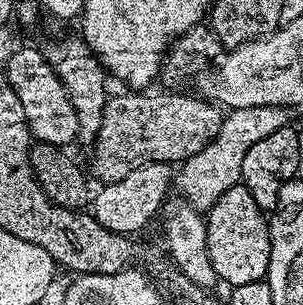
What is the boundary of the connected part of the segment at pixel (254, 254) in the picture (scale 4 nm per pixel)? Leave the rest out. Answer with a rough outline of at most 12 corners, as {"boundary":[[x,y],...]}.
{"boundary":[[240,184],[206,210],[207,246],[225,286],[269,267],[271,225]]}

